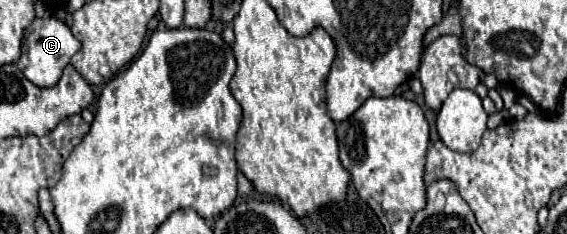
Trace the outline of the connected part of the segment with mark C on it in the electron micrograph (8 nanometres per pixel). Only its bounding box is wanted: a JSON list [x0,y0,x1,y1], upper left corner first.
[17,16,81,88]

